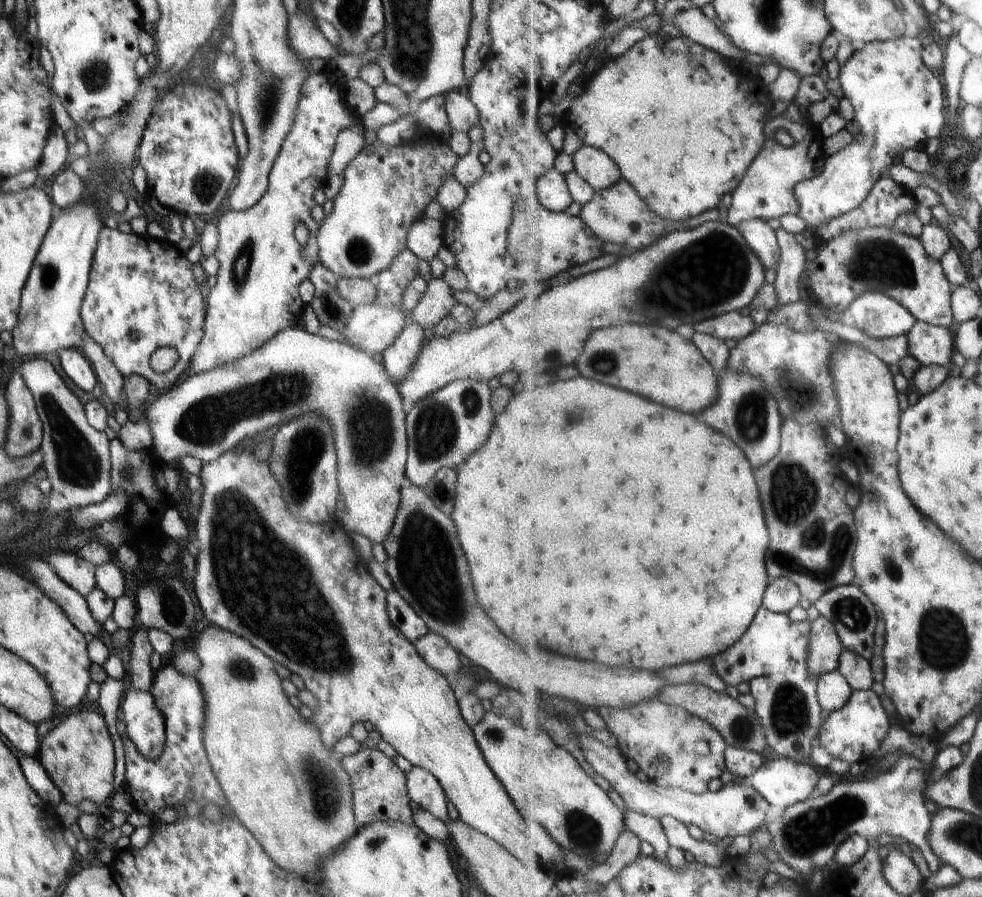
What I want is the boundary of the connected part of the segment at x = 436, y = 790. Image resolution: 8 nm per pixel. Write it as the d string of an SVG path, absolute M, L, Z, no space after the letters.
M416 765L405 773L405 776L407 791L411 800L426 812L430 812L436 820L447 825L449 820L447 796L440 786L440 782L428 770Z

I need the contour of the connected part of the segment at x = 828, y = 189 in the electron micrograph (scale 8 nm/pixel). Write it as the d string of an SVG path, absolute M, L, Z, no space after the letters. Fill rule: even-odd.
M917 36L863 44L840 72L843 90L855 108L855 120L862 132L851 144L829 157L822 174L796 186L801 204L799 215L814 233L834 218L856 210L900 154L922 150L924 142L942 136L948 122L946 90L942 80L926 64L922 42Z

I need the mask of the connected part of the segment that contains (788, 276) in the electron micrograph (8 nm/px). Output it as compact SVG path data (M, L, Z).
M780 228L776 234L782 248L782 264L775 281L778 292L776 310L780 310L803 299L801 285L808 265L808 251L796 240L795 234L788 230Z

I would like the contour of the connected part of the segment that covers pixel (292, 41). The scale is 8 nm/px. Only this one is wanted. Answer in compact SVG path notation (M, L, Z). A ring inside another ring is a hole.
M301 10L286 17L286 22L288 44L302 60L325 59L329 62L341 52Z

